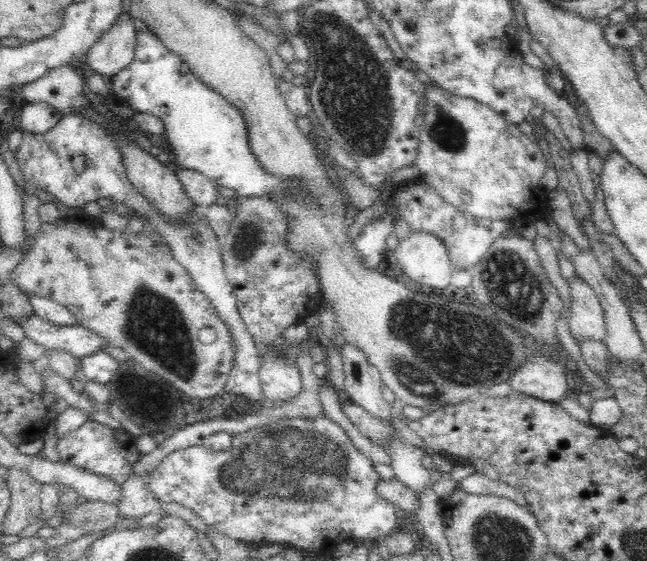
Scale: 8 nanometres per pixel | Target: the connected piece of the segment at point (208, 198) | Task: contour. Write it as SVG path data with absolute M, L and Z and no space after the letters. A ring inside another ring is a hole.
M178 168L175 174L182 183L186 196L190 197L197 208L212 206L217 202L219 196L217 185L206 176L186 168Z

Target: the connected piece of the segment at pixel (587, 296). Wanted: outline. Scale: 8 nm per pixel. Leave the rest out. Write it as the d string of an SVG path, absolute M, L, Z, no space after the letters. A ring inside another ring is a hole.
M578 275L570 282L571 308L568 317L570 334L577 340L577 344L584 338L605 339L607 328L601 302L594 289Z

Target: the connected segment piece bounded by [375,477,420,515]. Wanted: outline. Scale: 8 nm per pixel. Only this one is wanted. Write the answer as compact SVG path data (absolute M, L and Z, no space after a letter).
M396 477L388 480L380 479L375 486L375 491L386 499L386 502L395 505L401 515L411 515L420 508L420 499L409 488L402 484Z

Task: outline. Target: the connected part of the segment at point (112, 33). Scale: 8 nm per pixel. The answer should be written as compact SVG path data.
M123 11L110 30L102 33L88 50L86 64L96 74L110 78L132 62L138 31L131 17L131 14Z

